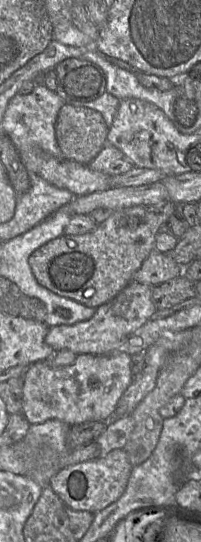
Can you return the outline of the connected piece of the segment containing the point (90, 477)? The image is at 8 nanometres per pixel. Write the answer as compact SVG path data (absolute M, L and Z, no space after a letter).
M114 449L102 457L61 469L50 479L48 486L72 510L95 514L122 496L132 468L126 452L123 449Z

